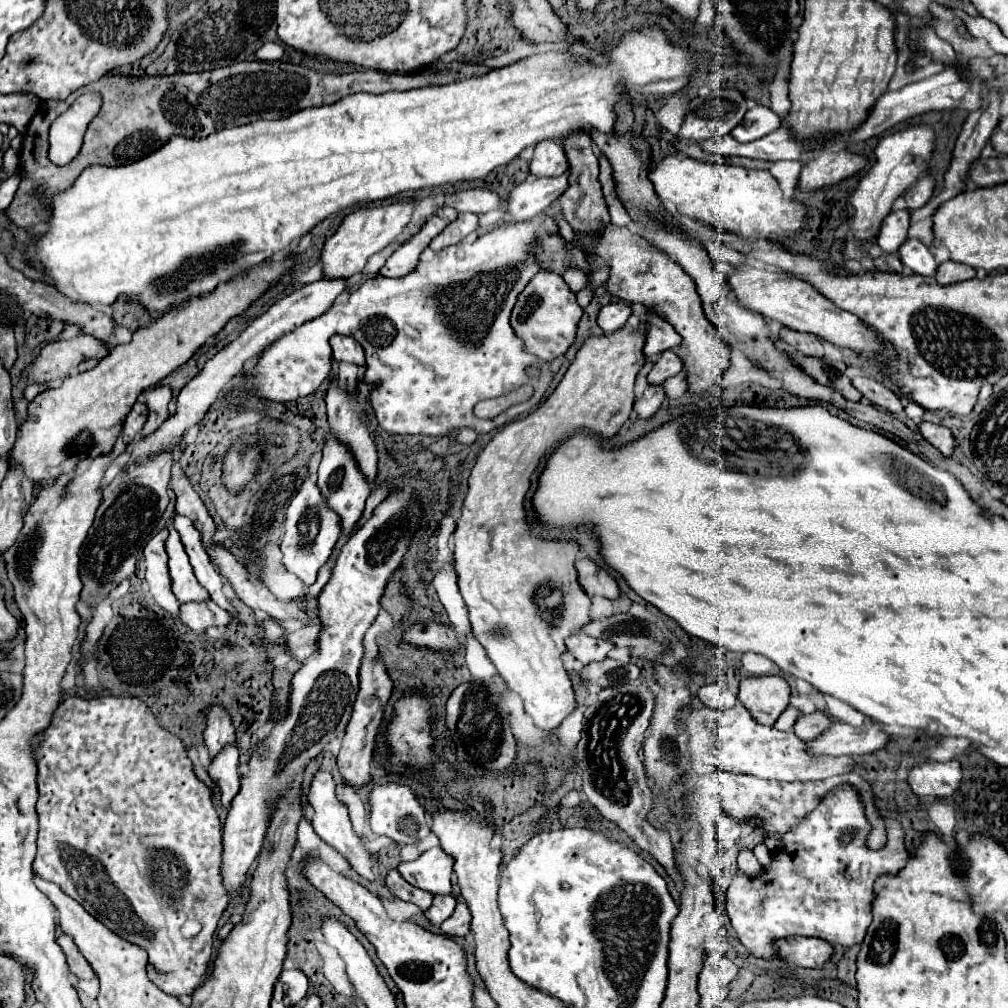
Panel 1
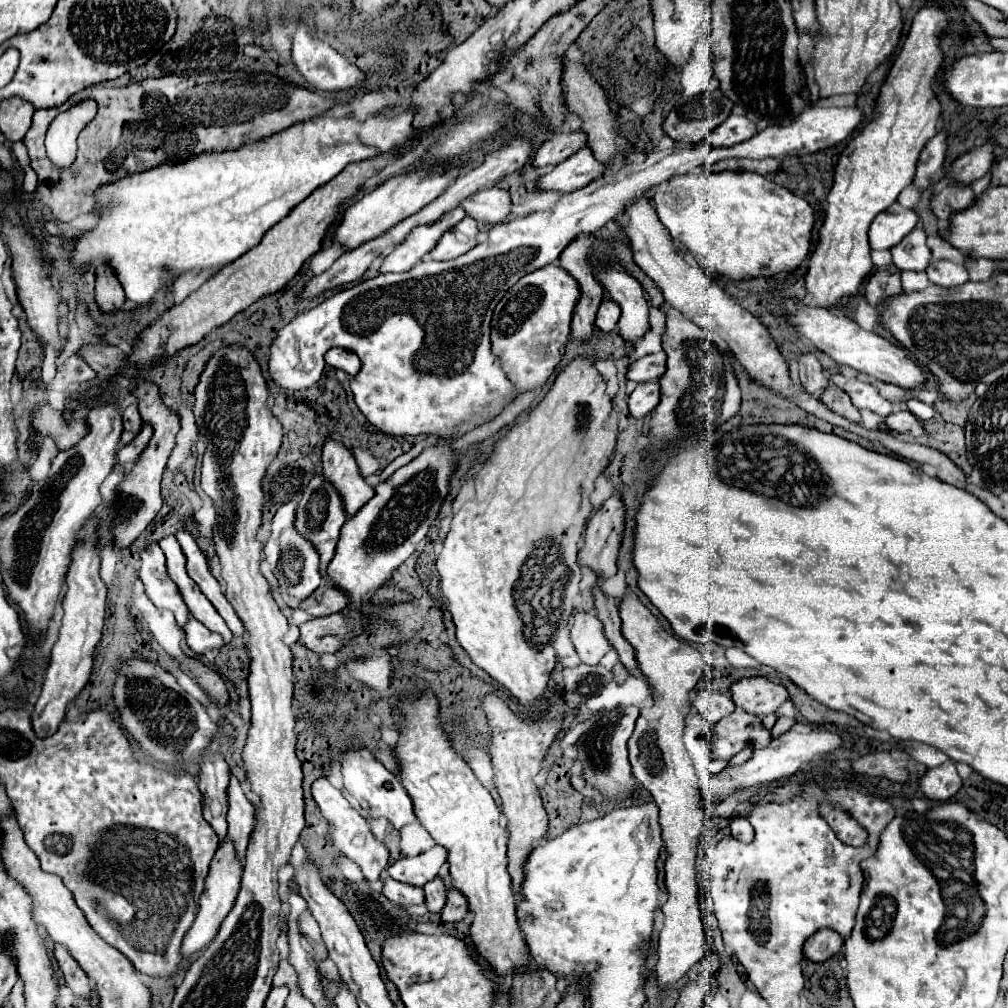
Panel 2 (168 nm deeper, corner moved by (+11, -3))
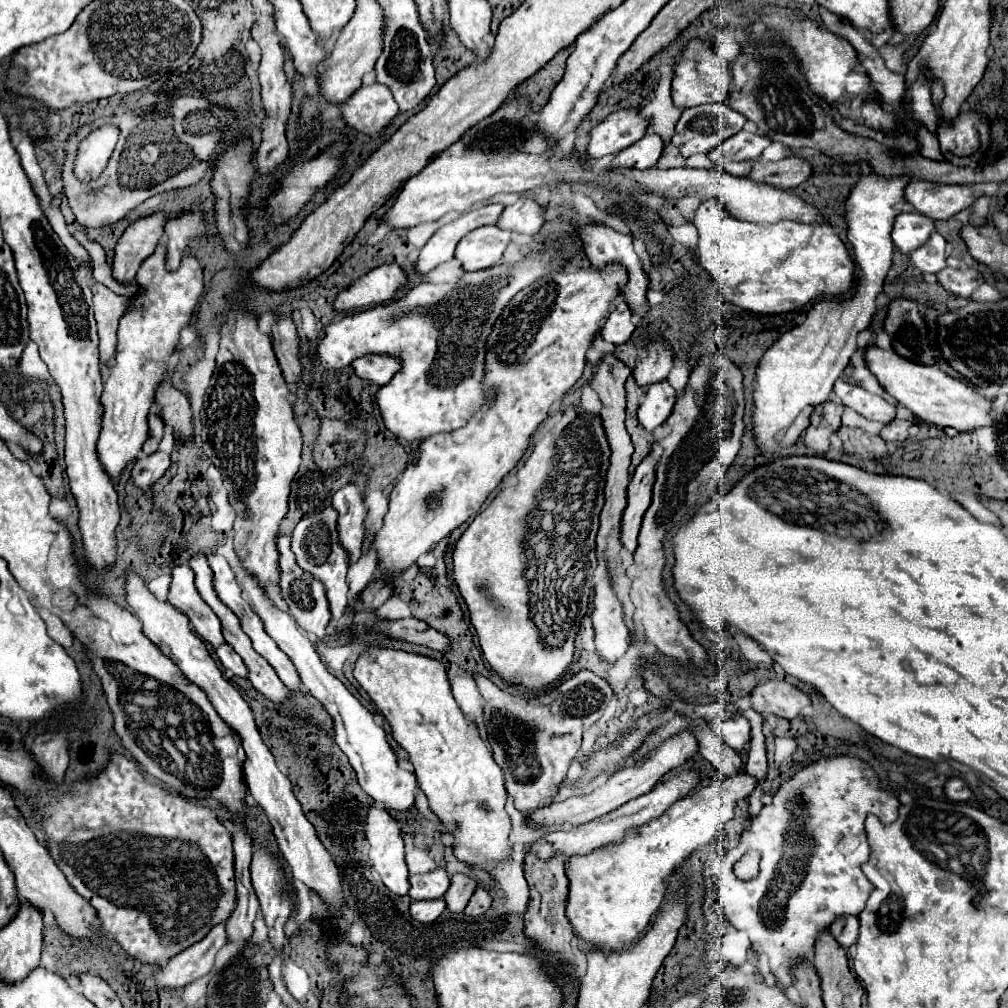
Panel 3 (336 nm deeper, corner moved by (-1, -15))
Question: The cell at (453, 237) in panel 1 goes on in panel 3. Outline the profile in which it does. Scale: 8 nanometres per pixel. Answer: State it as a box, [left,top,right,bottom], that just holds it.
[455,226,513,272]

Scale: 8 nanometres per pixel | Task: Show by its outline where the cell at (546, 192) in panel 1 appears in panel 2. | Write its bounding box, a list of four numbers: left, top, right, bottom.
[537,148,605,192]

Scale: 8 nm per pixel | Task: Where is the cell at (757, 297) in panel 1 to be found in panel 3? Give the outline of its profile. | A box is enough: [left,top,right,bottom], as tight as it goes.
[865,346,997,432]

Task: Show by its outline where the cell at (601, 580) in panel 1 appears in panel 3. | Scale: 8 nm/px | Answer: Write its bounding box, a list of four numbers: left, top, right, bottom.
[621,454,657,552]

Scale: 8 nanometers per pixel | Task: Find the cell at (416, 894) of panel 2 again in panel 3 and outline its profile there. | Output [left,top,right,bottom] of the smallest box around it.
[411,898,445,924]

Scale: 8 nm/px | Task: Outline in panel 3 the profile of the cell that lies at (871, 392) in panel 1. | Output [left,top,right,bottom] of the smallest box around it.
[833,382,895,422]

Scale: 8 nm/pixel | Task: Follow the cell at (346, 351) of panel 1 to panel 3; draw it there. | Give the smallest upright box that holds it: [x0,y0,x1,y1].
[353,354,401,384]

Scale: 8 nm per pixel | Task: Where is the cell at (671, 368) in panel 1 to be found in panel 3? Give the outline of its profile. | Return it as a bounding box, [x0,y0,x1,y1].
[633,342,673,386]

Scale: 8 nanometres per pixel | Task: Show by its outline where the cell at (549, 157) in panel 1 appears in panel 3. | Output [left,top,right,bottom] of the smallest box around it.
[587,108,649,158]

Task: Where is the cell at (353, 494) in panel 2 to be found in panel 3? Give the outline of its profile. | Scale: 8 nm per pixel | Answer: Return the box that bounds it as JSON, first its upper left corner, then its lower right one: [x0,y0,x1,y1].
[333,484,365,564]

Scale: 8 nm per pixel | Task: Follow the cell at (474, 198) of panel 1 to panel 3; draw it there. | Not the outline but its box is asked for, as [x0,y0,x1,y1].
[497,200,545,234]

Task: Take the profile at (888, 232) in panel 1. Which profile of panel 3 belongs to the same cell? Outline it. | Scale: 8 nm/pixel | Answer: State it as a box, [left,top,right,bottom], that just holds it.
[893,212,935,254]

